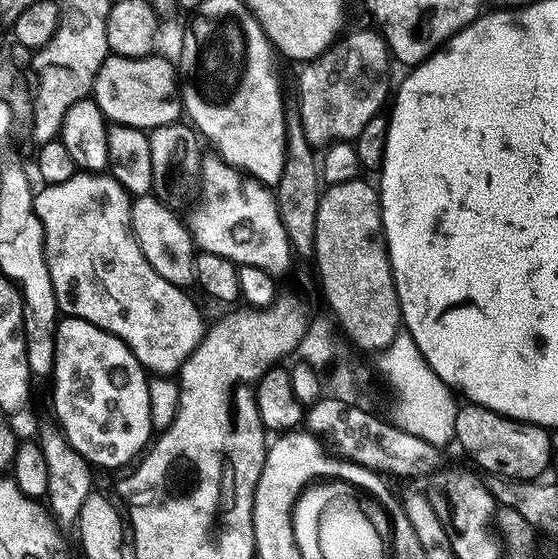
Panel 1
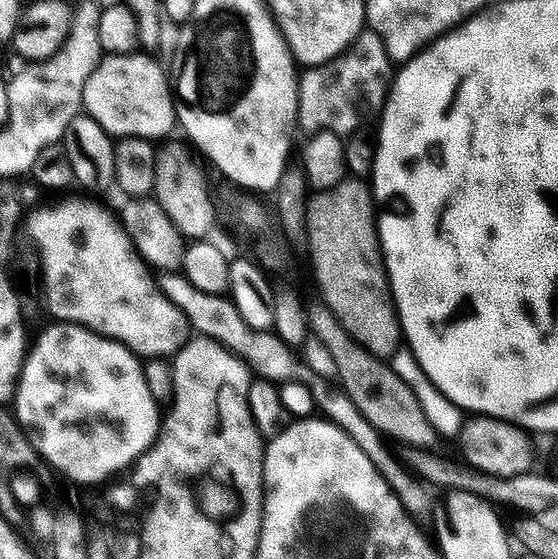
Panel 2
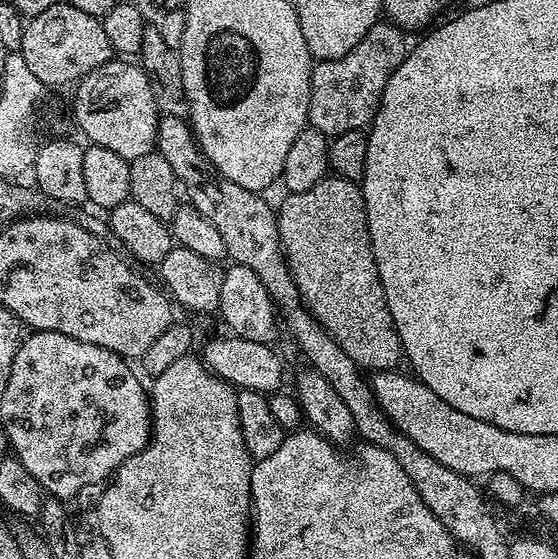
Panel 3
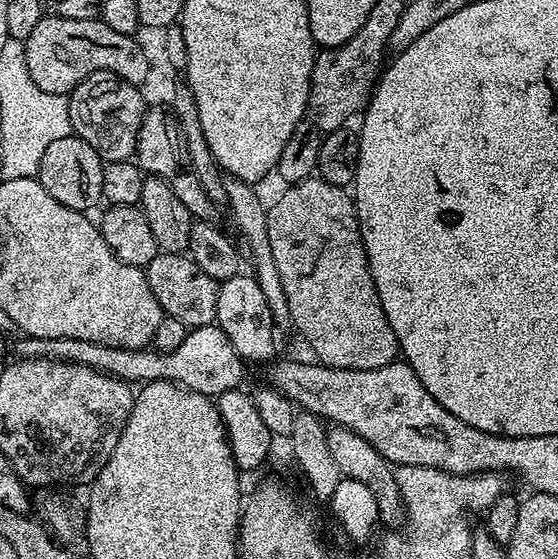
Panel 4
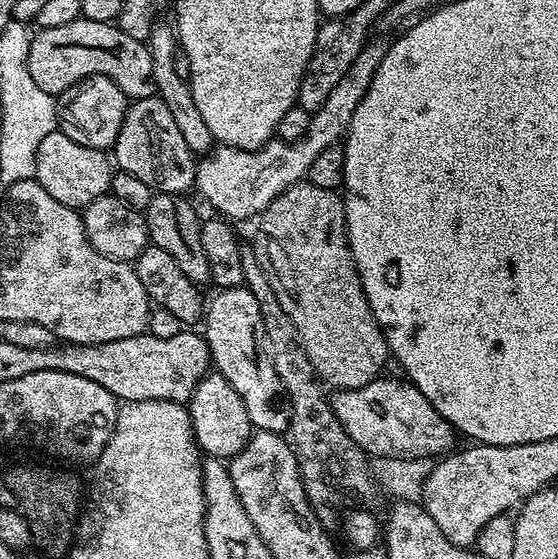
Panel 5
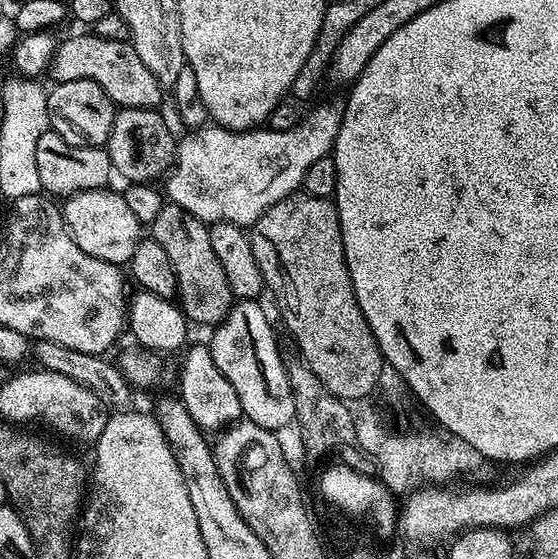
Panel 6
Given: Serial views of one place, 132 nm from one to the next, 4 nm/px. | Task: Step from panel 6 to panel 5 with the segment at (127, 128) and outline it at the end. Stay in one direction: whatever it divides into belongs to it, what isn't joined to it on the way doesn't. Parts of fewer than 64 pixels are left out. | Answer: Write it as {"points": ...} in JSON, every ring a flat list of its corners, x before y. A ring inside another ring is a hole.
{"points":[[156,94,129,103,122,130,118,130,114,155,114,164,119,171,134,174,134,178,146,182,153,193,188,194,188,191,193,191,197,161,193,152,187,148,173,115]]}

